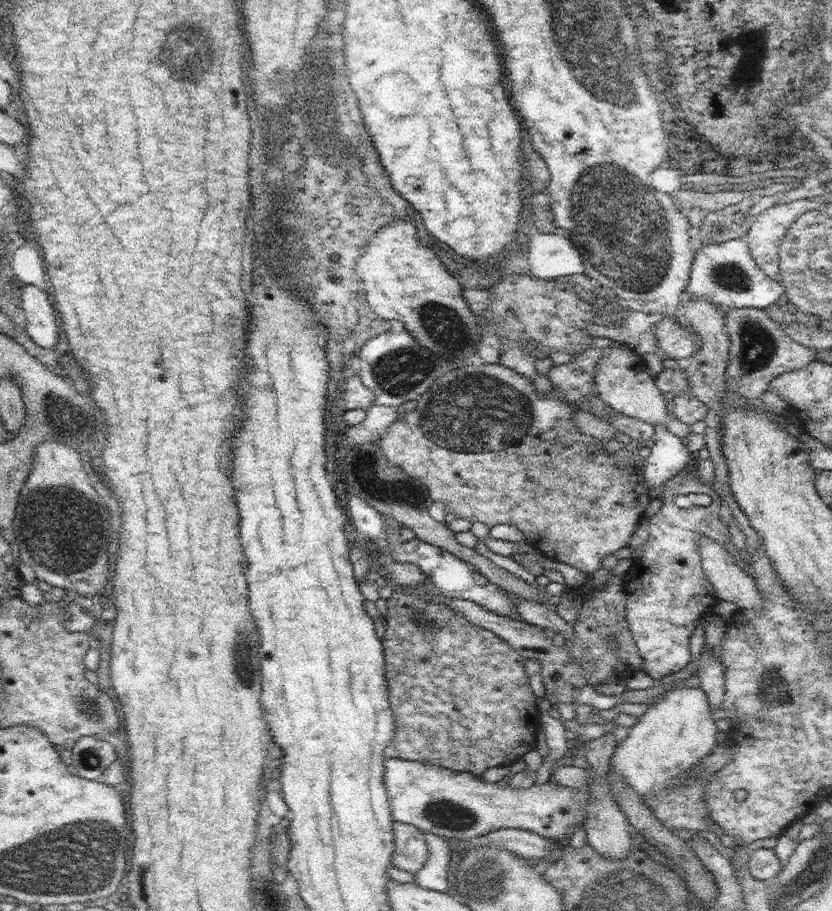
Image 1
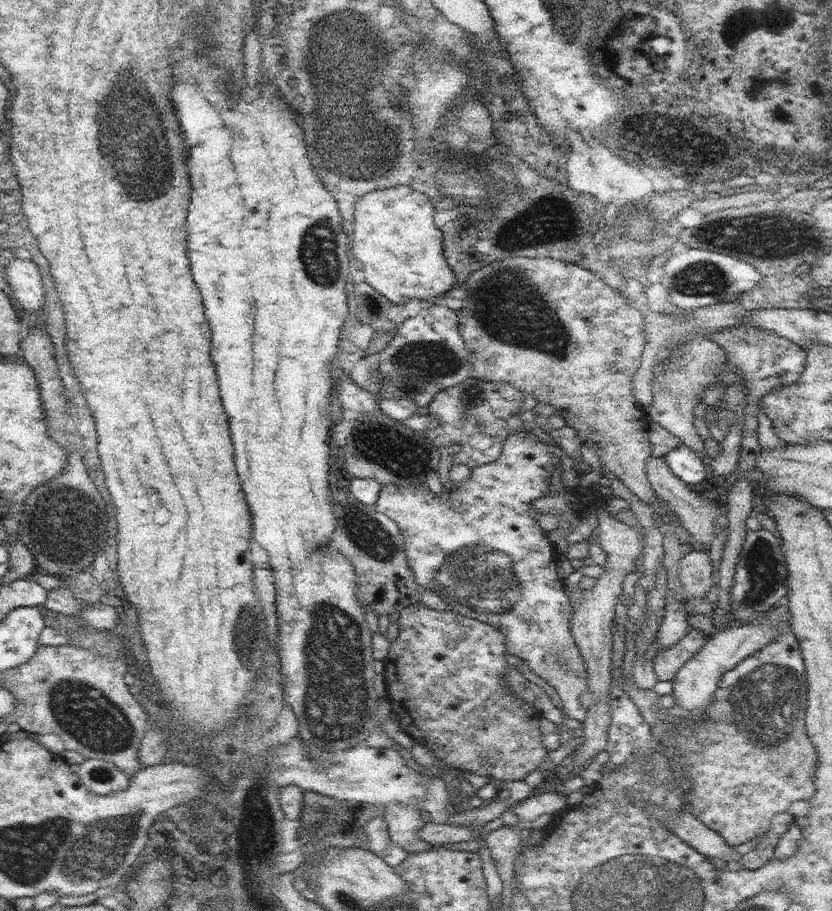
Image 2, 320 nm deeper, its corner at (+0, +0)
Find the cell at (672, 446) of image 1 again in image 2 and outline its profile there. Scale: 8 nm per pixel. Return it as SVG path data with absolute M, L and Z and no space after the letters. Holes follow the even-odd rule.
M680 445L665 456L670 470L686 485L700 484L711 472L708 462L686 445Z

